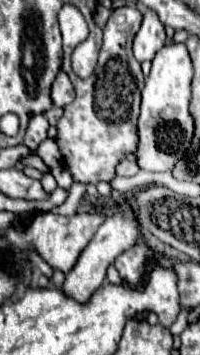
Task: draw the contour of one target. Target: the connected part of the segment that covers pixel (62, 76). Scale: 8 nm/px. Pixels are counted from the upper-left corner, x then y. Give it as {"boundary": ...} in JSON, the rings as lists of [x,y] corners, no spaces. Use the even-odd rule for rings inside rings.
{"boundary":[[[64,71],[58,73],[56,81],[52,83],[52,101],[56,107],[64,107],[68,103],[72,103],[72,99],[76,97],[72,81],[68,79],[68,75]]]}

